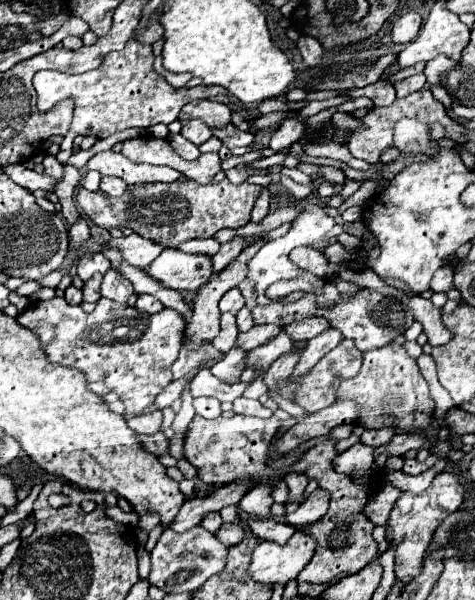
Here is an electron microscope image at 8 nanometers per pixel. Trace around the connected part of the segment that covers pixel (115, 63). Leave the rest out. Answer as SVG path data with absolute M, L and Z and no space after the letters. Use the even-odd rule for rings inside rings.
M128 40L126 48L122 52L112 52L104 58L102 66L98 70L90 70L90 72L84 72L84 74L76 74L76 76L64 76L62 72L56 72L56 70L42 70L34 76L34 88L38 92L38 110L46 112L50 110L54 104L58 104L62 98L72 98L76 108L74 108L74 118L72 118L72 124L70 124L70 130L64 138L64 142L60 144L60 152L56 154L58 162L64 164L70 154L72 154L72 142L76 136L96 136L96 138L108 138L112 136L114 132L118 130L126 130L126 128L150 128L154 124L172 124L176 118L178 118L178 112L182 110L182 106L186 106L188 102L192 100L204 100L204 98L210 98L210 96L216 96L216 94L226 94L230 98L232 104L238 104L238 100L224 88L220 86L196 86L196 88L190 88L190 86L184 87L192 78L191 74L181 74L181 83L169 83L166 82L166 78L172 78L172 74L162 66L162 56L156 56L154 60L154 54L152 54L152 46L142 46L140 42L136 40Z

